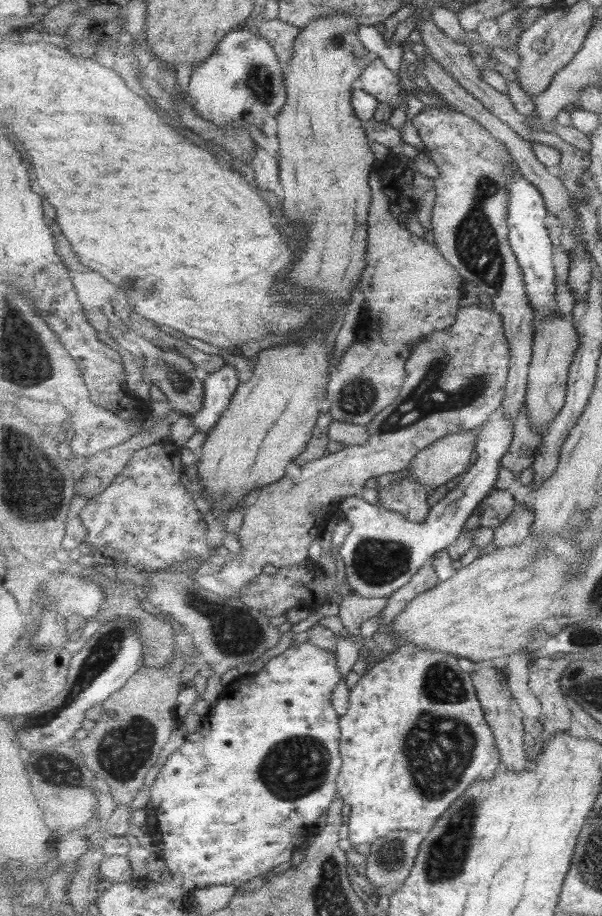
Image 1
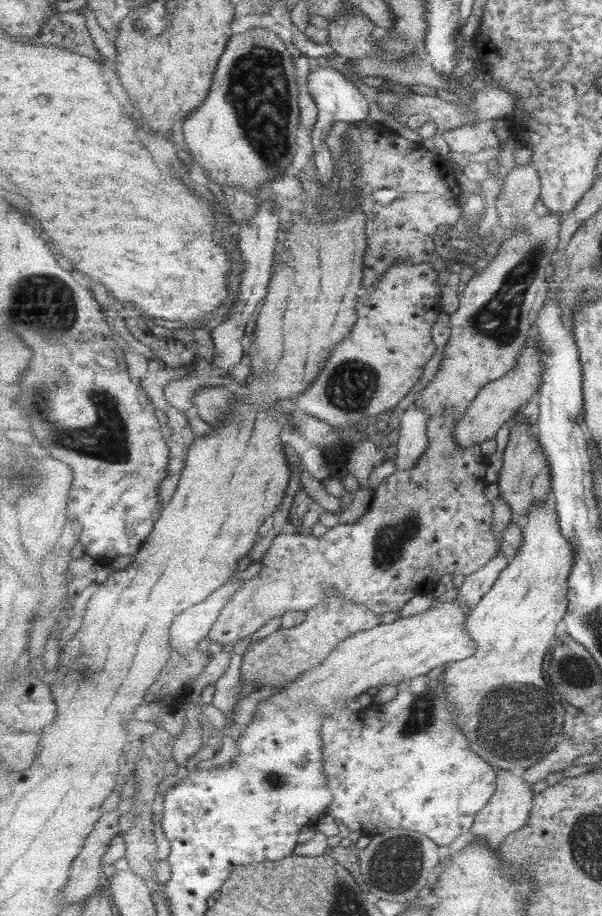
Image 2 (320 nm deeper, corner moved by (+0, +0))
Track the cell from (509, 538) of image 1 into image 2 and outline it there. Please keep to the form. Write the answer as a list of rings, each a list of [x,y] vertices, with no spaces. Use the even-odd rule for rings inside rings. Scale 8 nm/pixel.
[[[501,552],[481,570],[465,577],[459,588],[458,602],[464,602],[468,608],[474,609],[495,586],[499,575],[509,566],[510,562],[510,558]]]

